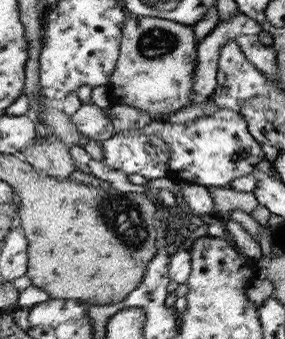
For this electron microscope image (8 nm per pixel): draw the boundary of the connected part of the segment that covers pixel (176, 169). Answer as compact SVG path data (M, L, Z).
M219 109L214 115L179 124L152 121L142 131L148 136L157 134L168 143L172 155L166 177L185 185L229 188L237 178L258 172L257 163L265 158L260 143L251 134L248 120L238 111Z

